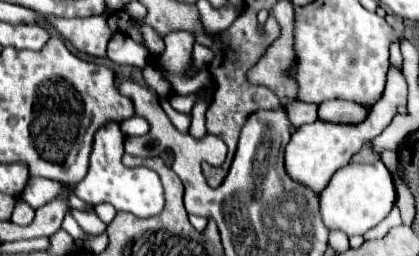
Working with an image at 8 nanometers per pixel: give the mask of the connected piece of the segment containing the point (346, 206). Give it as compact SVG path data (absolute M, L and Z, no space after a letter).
M382 161L374 164L351 164L341 168L331 178L331 184L319 194L319 210L323 224L329 230L341 230L349 238L363 236L377 226L393 208L395 186L389 170Z

